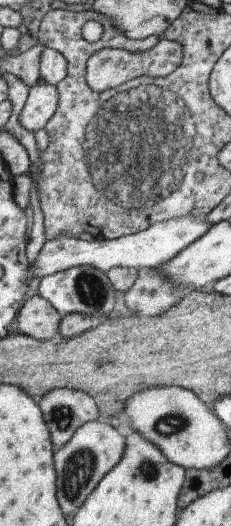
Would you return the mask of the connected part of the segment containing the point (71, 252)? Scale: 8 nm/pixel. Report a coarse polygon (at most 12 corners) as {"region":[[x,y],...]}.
{"region":[[207,215],[156,222],[115,240],[54,238],[29,282],[78,266],[151,270],[200,239]]}

